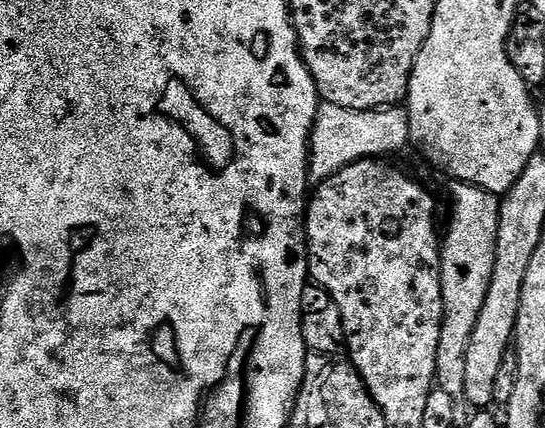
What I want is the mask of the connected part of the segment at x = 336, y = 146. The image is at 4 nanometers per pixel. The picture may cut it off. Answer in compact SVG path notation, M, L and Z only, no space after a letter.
M321 102L318 114L315 115L313 130L308 144L308 181L320 184L335 173L339 173L353 161L389 156L391 152L397 152L408 147L411 137L411 127L406 107L395 105L392 108L382 108L377 111L353 111L347 107L335 106L332 103Z

